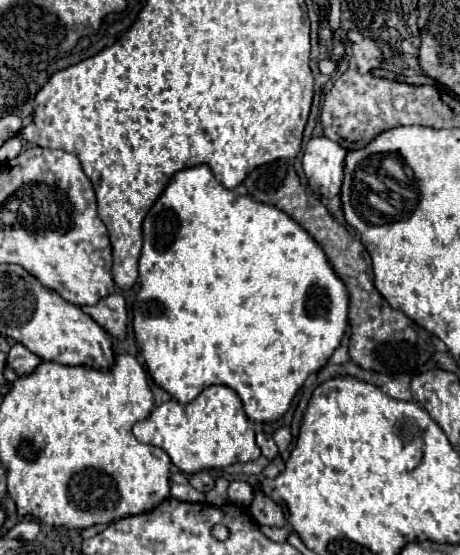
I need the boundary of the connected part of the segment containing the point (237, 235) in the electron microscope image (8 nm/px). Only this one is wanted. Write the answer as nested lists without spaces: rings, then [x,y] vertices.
[[[205,164],[179,170],[171,178],[169,186],[163,190],[159,200],[155,200],[155,204],[149,208],[143,220],[143,248],[139,254],[139,292],[131,306],[133,332],[153,382],[161,386],[165,392],[169,392],[179,404],[189,404],[207,386],[223,384],[237,392],[237,396],[243,402],[243,410],[251,422],[279,420],[287,412],[295,392],[303,386],[307,376],[323,368],[329,356],[341,344],[343,332],[347,328],[347,306],[349,306],[349,294],[345,284],[333,272],[321,246],[307,234],[307,230],[303,230],[293,218],[289,218],[279,208],[257,202],[249,196],[237,196],[235,192],[223,188],[215,180],[211,168],[207,168]]]

